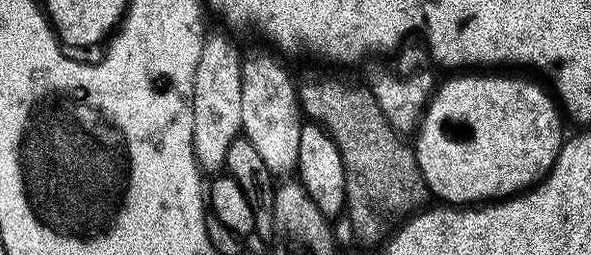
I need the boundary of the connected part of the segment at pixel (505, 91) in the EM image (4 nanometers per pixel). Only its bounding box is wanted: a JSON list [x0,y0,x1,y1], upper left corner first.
[415,72,563,208]

